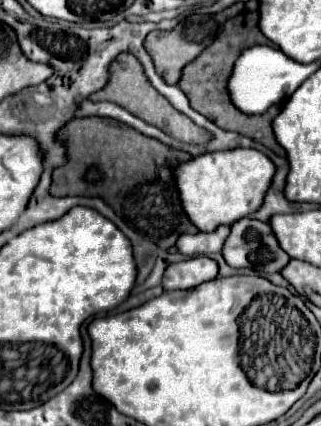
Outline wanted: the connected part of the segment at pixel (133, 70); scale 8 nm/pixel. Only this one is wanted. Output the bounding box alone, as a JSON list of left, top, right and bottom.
[90,52,206,144]

